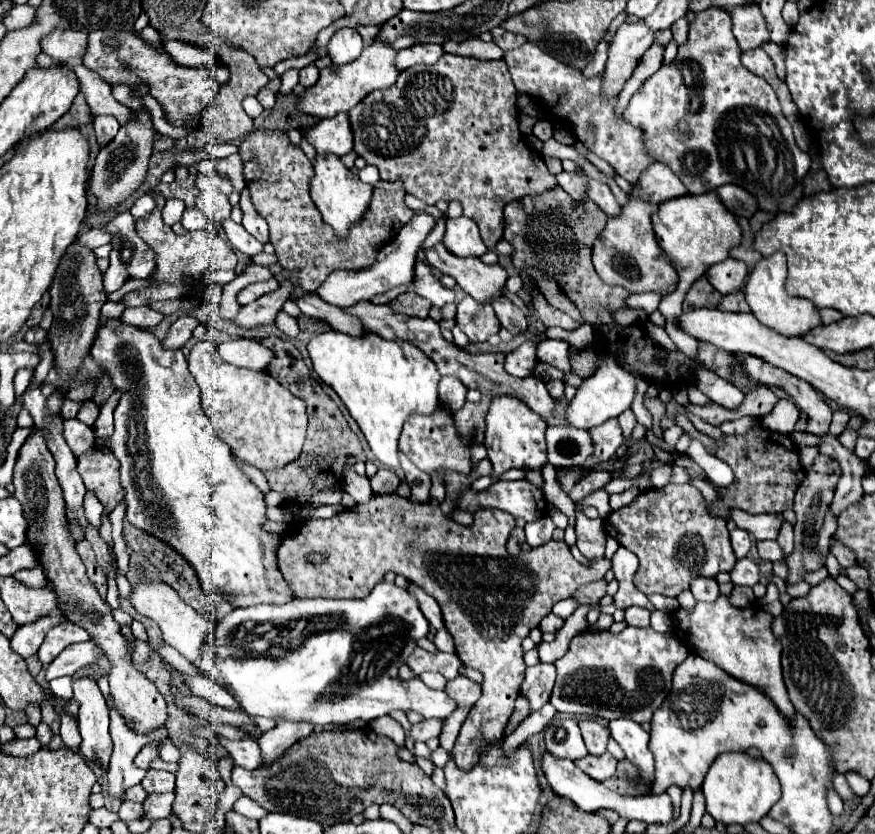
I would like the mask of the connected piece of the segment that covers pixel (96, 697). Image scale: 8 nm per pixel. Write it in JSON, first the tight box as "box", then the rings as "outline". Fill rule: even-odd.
{"box":[72,676,112,768],"outline":[[[82,676],[72,682],[74,700],[78,700],[78,728],[82,734],[80,752],[102,768],[108,768],[112,740],[108,732],[108,706],[94,678]]]}

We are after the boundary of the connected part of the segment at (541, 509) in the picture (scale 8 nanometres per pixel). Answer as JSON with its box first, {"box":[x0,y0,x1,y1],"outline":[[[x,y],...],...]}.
{"box":[458,480,546,522],"outline":[[[528,480],[496,482],[478,494],[468,488],[460,496],[458,508],[466,508],[468,512],[474,512],[476,508],[500,508],[524,522],[534,522],[546,516],[544,494]]]}

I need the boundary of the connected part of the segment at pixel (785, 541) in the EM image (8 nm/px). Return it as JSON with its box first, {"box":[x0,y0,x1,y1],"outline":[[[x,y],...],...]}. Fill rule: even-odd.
{"box":[778,522,792,556],"outline":[[[784,522],[782,524],[782,528],[780,528],[780,534],[778,534],[778,544],[782,546],[782,550],[784,550],[784,554],[788,556],[790,554],[790,550],[792,550],[792,524],[790,522]]]}

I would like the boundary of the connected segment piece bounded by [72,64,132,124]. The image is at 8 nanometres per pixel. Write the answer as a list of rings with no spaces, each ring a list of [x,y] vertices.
[[[74,66],[72,68],[74,74],[78,76],[78,82],[80,82],[80,92],[84,94],[86,98],[86,104],[92,112],[92,116],[96,114],[112,114],[118,118],[120,124],[128,122],[132,118],[132,112],[118,104],[112,94],[110,94],[110,86],[96,74],[96,72],[90,72],[86,66]]]

